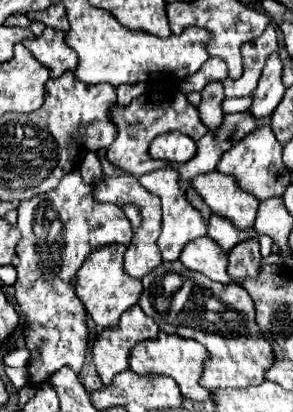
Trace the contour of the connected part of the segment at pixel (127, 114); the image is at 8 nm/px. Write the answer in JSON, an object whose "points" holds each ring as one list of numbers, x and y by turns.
{"points":[[146,91,144,95,132,99,132,103,128,107,118,107,114,105,110,109,112,121,118,127,118,137,114,139,112,147,108,147,108,159,118,165,122,171,140,177,144,173,150,173,154,169,162,169,162,167,172,167,178,169,176,163,164,163,164,161,156,161,150,157,148,153,148,139,154,139,156,135,168,133,168,131,180,131,192,138,195,142,200,141,200,137,204,133,208,133,208,127,204,127,204,123,200,123,200,113,198,107,194,107,184,93,176,91,176,93,160,93,160,91]]}

